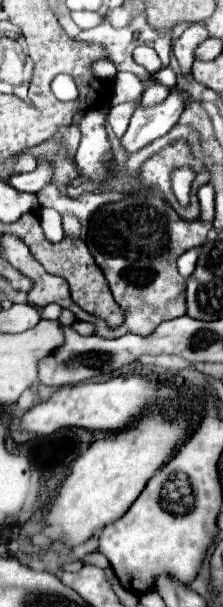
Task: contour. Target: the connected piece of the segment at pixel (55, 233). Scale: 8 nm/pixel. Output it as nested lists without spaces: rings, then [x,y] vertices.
[[[43,208],[38,211],[38,219],[42,225],[42,231],[50,243],[58,243],[64,237],[62,231],[62,216],[54,209]]]

